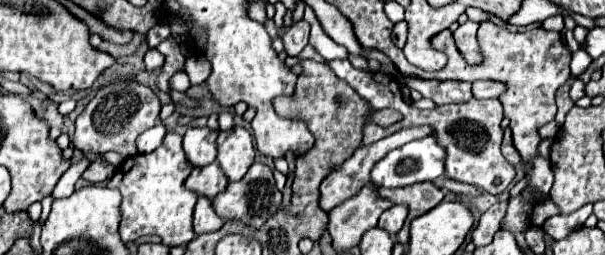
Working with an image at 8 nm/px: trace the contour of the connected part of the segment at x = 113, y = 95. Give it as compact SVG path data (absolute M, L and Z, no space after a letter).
M135 80L107 84L95 94L95 98L85 106L83 114L77 118L73 144L85 154L105 154L109 150L115 150L121 156L129 158L137 154L135 138L159 122L159 110L159 98L149 86L143 86Z

